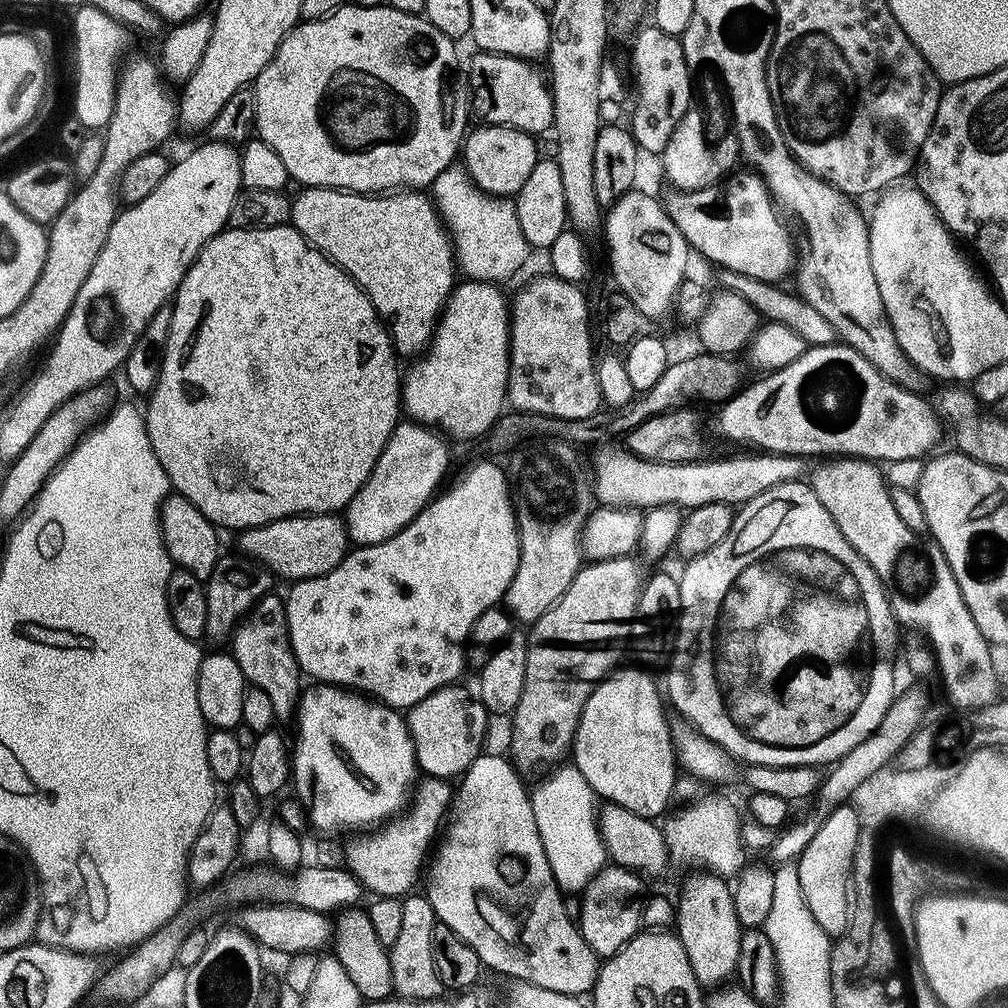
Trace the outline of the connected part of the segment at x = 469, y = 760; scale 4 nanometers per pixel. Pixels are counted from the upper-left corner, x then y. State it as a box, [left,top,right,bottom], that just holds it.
[406,683,490,782]

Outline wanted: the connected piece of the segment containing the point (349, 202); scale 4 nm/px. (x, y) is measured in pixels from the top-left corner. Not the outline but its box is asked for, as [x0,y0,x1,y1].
[290,187,458,358]

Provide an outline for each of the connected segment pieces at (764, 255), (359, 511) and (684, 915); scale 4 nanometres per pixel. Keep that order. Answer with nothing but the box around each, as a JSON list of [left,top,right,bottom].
[[666,170,798,282],[342,423,449,545],[674,875,742,986]]

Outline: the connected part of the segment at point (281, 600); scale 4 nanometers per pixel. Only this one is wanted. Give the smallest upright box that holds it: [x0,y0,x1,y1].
[230,595,302,722]

